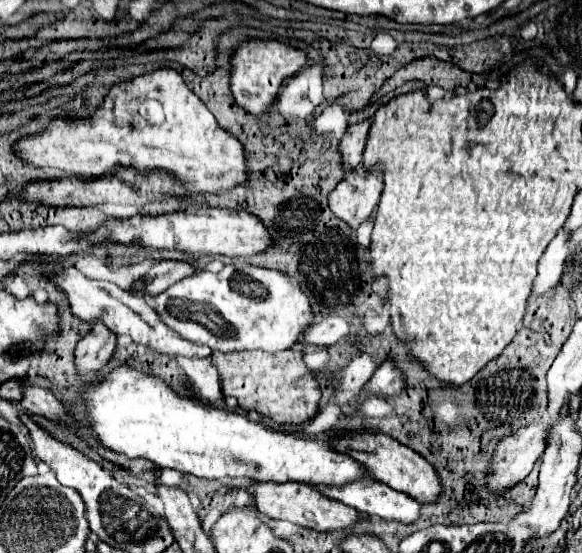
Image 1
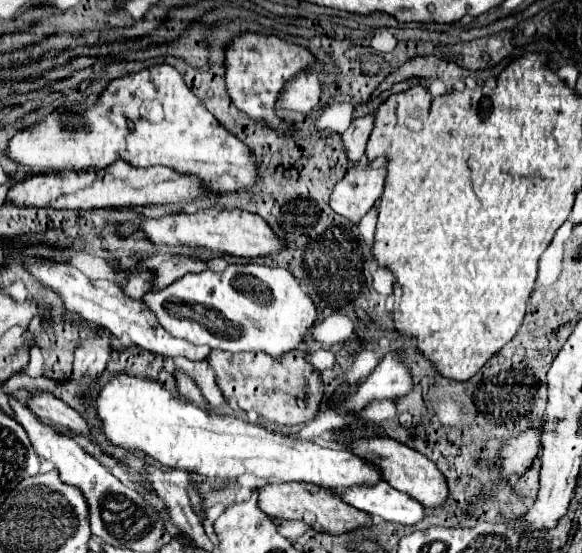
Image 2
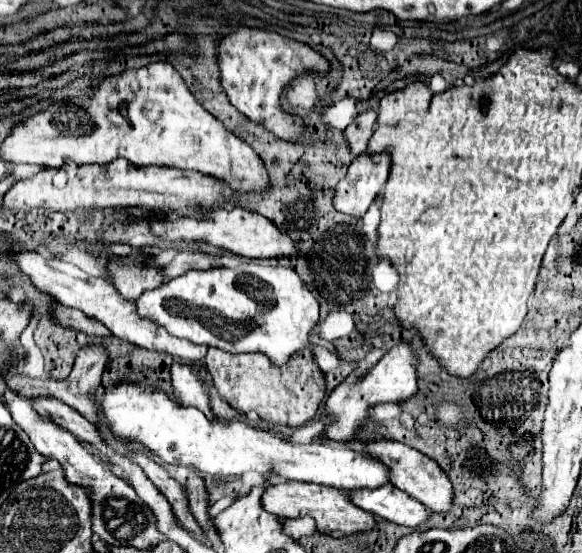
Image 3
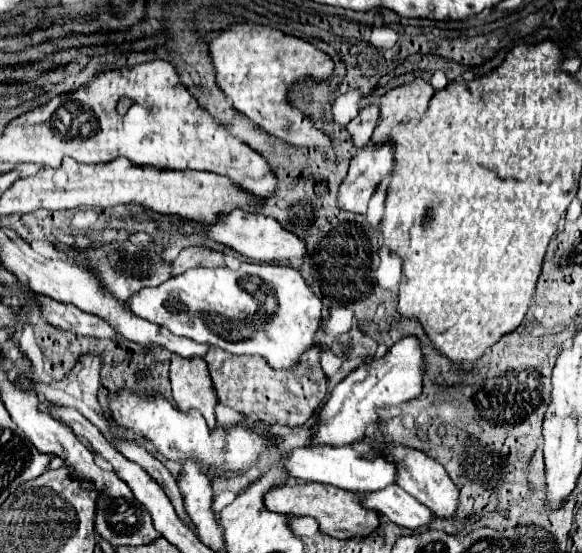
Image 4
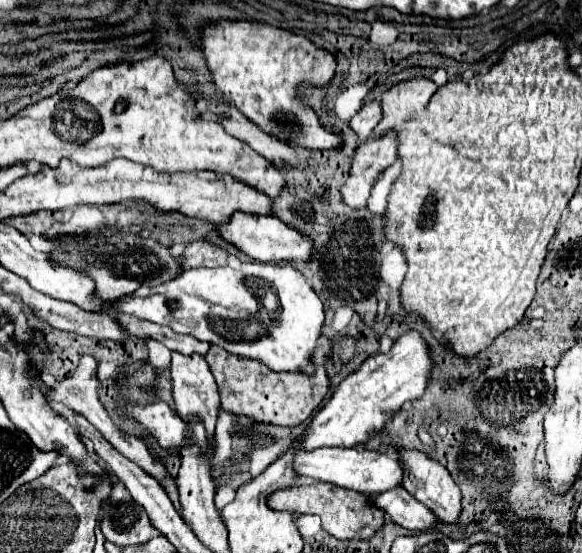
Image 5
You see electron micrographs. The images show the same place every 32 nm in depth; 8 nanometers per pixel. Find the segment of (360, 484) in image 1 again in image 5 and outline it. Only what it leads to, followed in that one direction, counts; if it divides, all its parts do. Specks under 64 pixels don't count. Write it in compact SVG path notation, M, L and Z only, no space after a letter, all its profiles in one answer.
M394 488L388 492L382 492L374 498L374 504L382 508L396 524L412 530L412 532L428 532L436 530L438 520L432 516L424 504L420 504L416 498L412 498L404 488Z

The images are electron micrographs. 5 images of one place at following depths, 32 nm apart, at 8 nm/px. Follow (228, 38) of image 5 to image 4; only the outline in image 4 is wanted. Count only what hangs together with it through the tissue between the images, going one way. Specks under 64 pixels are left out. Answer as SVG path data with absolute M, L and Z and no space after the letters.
M232 24L226 30L216 32L208 42L208 54L216 70L216 82L226 98L232 98L232 106L246 114L264 132L276 136L290 146L326 148L334 140L316 128L312 116L300 112L290 100L288 92L302 78L328 80L334 72L334 60L318 50L304 38L284 34L264 24Z

